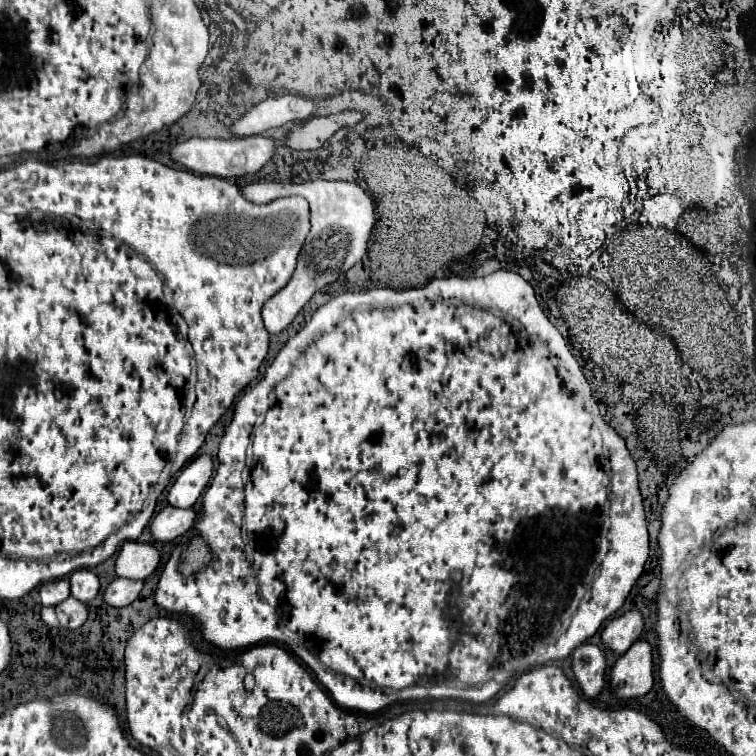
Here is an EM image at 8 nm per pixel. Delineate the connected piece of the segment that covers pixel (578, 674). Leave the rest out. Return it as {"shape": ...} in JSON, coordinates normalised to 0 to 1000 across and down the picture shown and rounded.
{"shape":[[[770,852],[757,865],[757,889],[770,918],[783,926],[799,910],[802,870],[796,857],[786,852]]]}

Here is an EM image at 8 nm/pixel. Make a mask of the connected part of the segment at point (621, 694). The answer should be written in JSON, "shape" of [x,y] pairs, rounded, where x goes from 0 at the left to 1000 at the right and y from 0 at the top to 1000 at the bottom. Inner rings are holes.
{"shape":[[[841,849],[828,865],[823,865],[807,886],[807,907],[815,923],[844,923],[865,907],[865,878],[862,857],[857,849]]]}

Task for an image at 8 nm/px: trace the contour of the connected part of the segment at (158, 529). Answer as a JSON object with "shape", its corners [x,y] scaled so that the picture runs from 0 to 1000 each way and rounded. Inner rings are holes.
{"shape":[[[220,669],[198,693],[198,704],[204,714],[209,717],[225,717],[233,709],[249,704],[259,690],[259,677],[254,672],[241,675],[241,672],[228,672]]]}

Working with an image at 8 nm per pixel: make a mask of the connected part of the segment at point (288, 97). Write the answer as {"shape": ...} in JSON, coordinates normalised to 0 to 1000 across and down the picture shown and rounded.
{"shape":[[[376,124],[365,130],[352,130],[331,143],[320,156],[315,156],[302,172],[307,180],[339,180],[354,169],[399,161],[415,153],[418,138],[394,124]]]}

